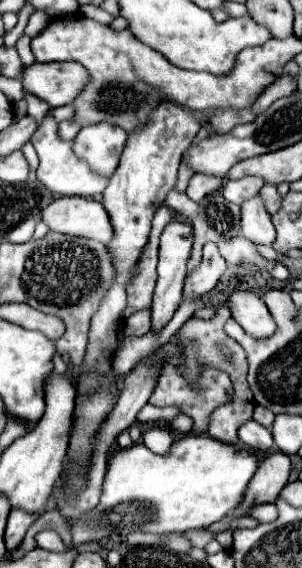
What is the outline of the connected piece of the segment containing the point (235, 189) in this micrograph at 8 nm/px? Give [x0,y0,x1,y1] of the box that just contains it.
[222,177,266,205]

